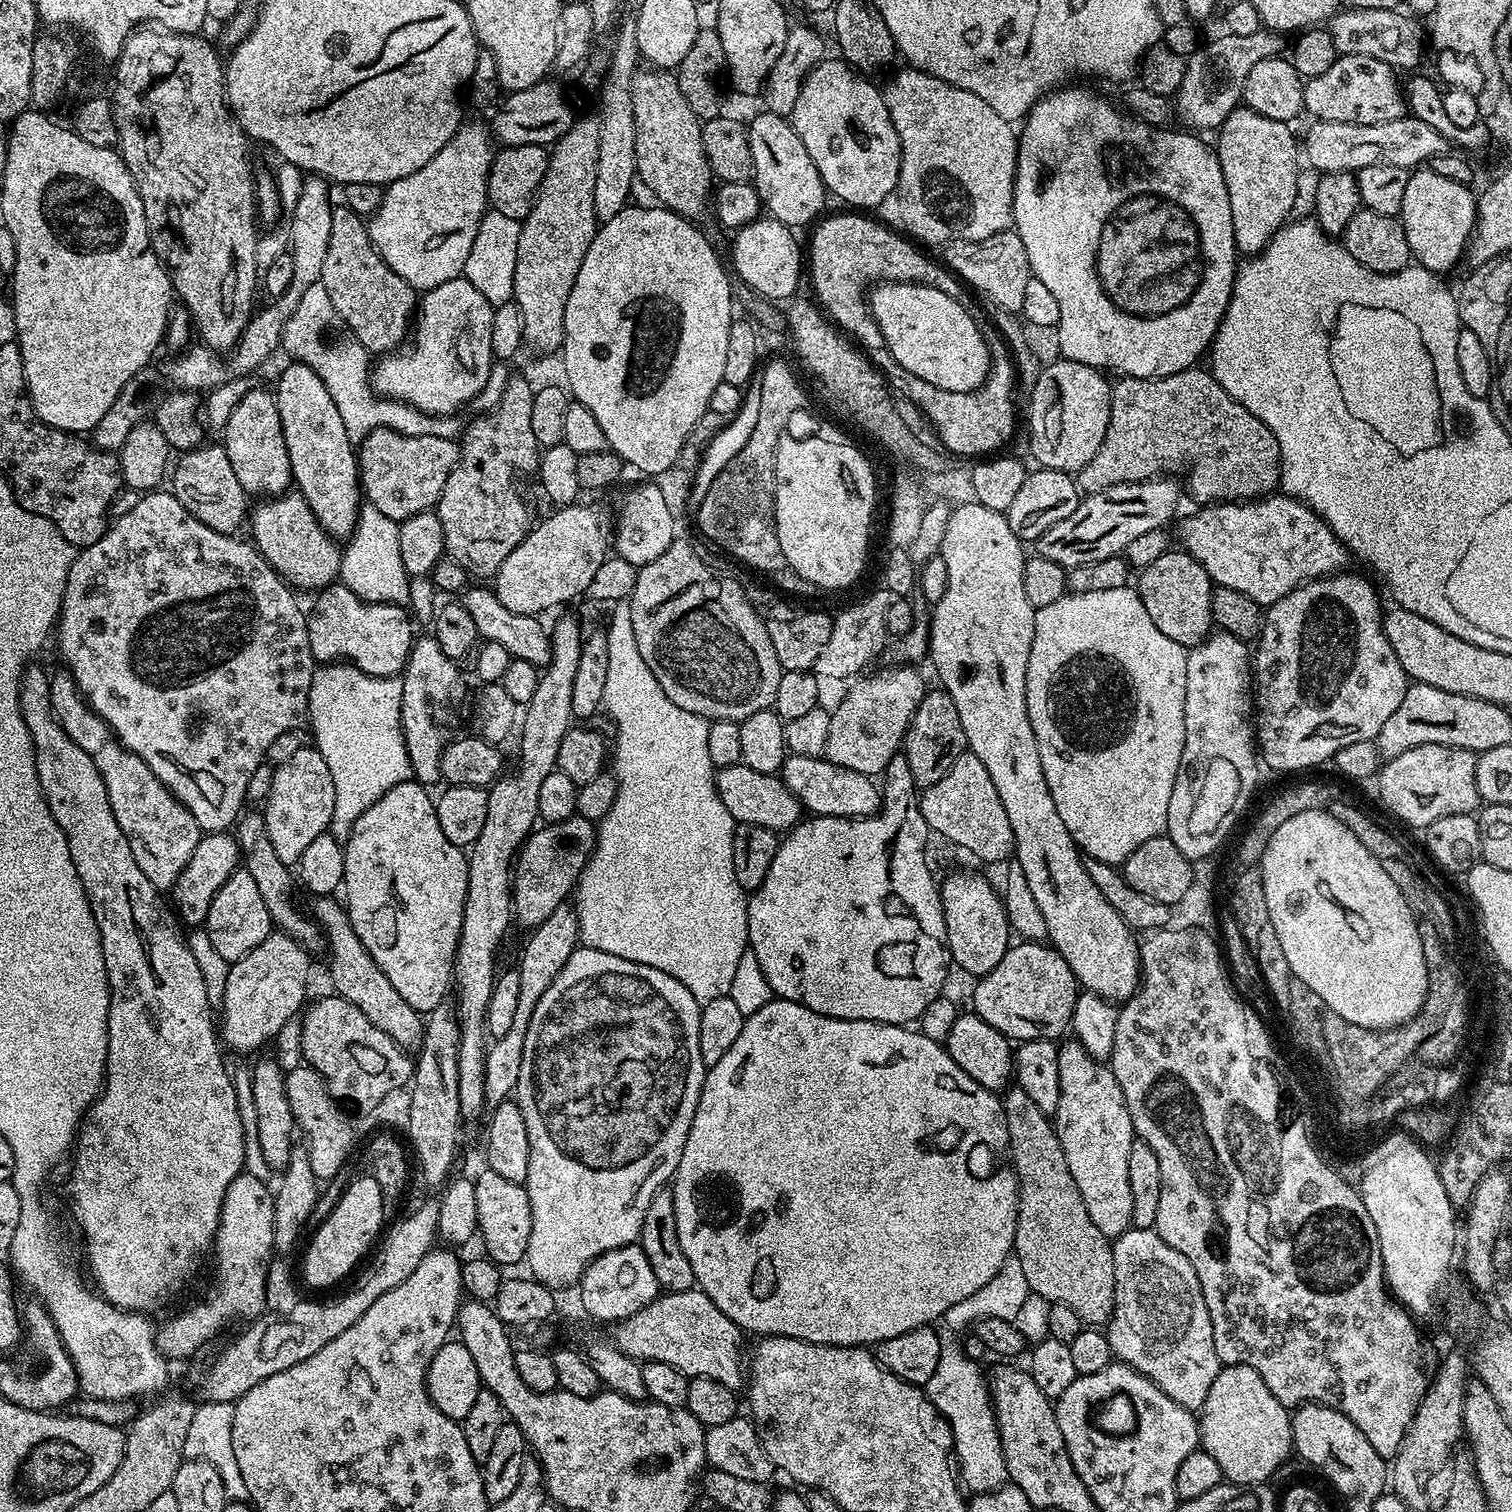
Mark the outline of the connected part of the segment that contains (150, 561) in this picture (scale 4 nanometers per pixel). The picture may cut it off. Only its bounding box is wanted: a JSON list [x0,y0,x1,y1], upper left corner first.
[54,490,318,834]

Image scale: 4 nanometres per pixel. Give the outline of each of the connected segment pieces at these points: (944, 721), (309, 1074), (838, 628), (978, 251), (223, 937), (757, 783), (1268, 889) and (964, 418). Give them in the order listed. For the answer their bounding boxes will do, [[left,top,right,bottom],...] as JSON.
[[902,688,967,790],[286,1066,352,1181],[814,590,894,681],[943,230,1033,313],[203,870,274,962],[716,762,802,834],[1258,808,1428,1030],[811,215,1018,458]]

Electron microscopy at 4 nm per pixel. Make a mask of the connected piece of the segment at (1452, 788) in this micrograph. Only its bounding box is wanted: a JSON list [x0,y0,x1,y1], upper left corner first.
[1378,744,1482,830]

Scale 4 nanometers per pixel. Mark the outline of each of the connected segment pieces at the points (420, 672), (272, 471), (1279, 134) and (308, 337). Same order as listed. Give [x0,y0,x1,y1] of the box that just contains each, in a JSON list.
[[400,634,460,786],[222,386,293,498],[1214,106,1302,254],[281,282,460,444]]

